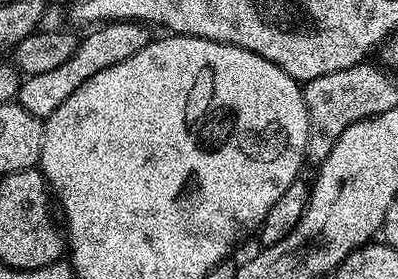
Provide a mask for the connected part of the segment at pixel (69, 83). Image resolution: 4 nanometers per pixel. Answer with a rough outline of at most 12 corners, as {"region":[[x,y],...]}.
{"region":[[147,25],[89,29],[76,54],[21,81],[20,106],[49,118],[102,68],[142,52]]}

